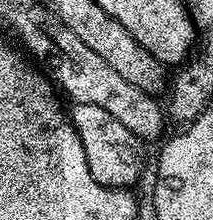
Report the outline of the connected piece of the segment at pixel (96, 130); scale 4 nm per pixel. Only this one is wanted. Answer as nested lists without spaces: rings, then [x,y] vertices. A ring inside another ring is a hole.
[[[72,103],[69,117],[75,131],[81,136],[89,174],[97,184],[111,189],[126,189],[132,187],[142,177],[145,170],[143,169],[144,143],[135,133],[130,132],[125,124],[114,119],[105,108],[98,107],[97,104]]]

